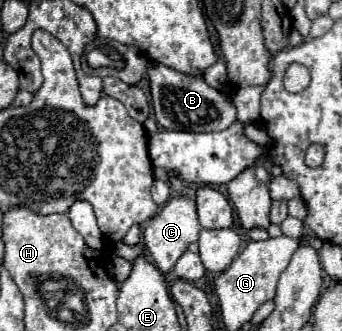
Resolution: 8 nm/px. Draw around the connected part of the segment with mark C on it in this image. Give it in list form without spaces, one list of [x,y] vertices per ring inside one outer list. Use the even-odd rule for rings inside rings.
[[[174,196],[168,200],[168,204],[160,210],[158,216],[154,216],[152,220],[146,222],[146,228],[144,228],[146,252],[150,252],[158,270],[162,274],[168,274],[174,268],[174,264],[178,262],[178,258],[186,252],[186,248],[198,240],[200,230],[202,230],[202,226],[198,222],[194,200],[188,196]]]

